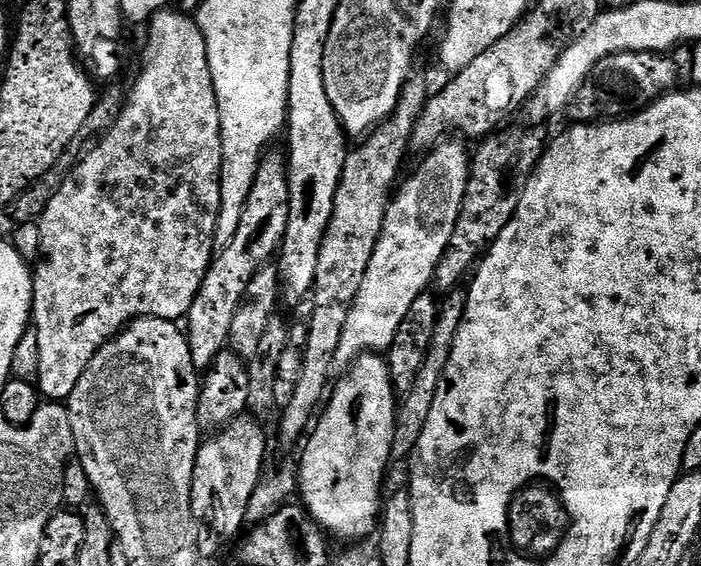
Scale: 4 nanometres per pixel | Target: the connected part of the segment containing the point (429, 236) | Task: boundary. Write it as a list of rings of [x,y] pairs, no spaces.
[[[456,138],[441,140],[421,159],[424,161],[417,166],[416,173],[408,181],[405,179],[393,195],[378,246],[374,246],[374,258],[370,258],[370,266],[366,266],[366,278],[362,278],[362,286],[358,286],[358,298],[354,298],[350,318],[346,318],[346,327],[342,329],[337,369],[347,369],[362,355],[387,350],[394,342],[394,334],[398,334],[398,326],[402,326],[402,318],[406,318],[410,306],[414,306],[414,298],[429,291],[450,234],[454,234],[472,169],[470,148],[468,152],[467,146],[459,142],[464,143]]]

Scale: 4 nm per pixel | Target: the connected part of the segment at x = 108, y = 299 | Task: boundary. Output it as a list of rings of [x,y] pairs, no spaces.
[[[165,10],[156,13],[147,21],[148,41],[144,44],[144,61],[140,64],[140,73],[132,84],[132,92],[127,93],[124,109],[114,122],[114,126],[106,135],[101,136],[85,151],[76,163],[76,169],[67,176],[54,198],[50,198],[50,206],[41,214],[38,221],[42,234],[40,258],[34,268],[32,278],[32,318],[34,331],[38,334],[38,378],[35,383],[45,401],[64,402],[70,394],[74,394],[74,386],[86,374],[92,365],[94,354],[102,345],[107,344],[114,336],[119,336],[133,320],[141,320],[144,316],[153,316],[173,322],[185,319],[206,278],[209,266],[212,265],[216,247],[216,227],[220,217],[220,171],[222,170],[222,134],[220,133],[220,115],[218,114],[218,98],[214,94],[214,82],[210,74],[210,62],[206,54],[206,38],[200,25],[191,15],[183,11]]]

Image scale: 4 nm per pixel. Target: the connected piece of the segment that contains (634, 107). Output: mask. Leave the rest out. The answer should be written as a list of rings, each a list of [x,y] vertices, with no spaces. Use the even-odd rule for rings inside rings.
[[[623,52],[614,54],[610,58],[604,58],[594,66],[592,73],[586,78],[586,82],[578,90],[570,105],[572,120],[582,124],[595,124],[610,120],[622,120],[626,116],[635,116],[643,108],[649,108],[654,101],[677,87],[676,64],[671,60],[672,56],[658,52]]]

